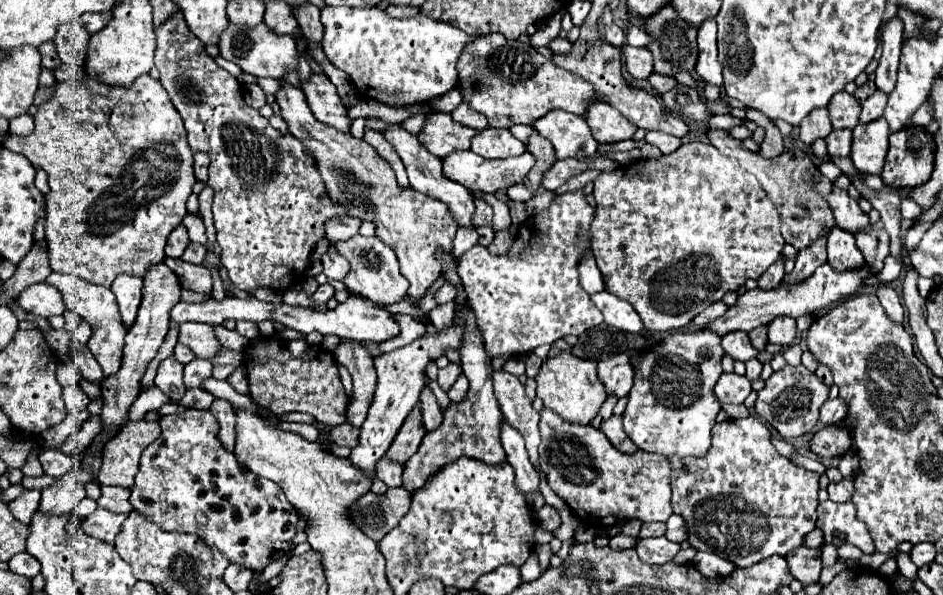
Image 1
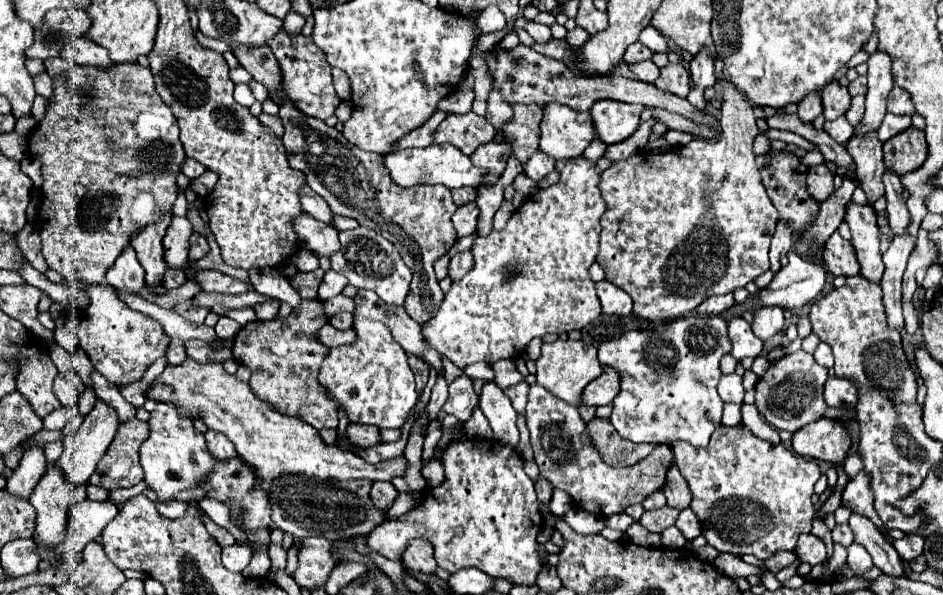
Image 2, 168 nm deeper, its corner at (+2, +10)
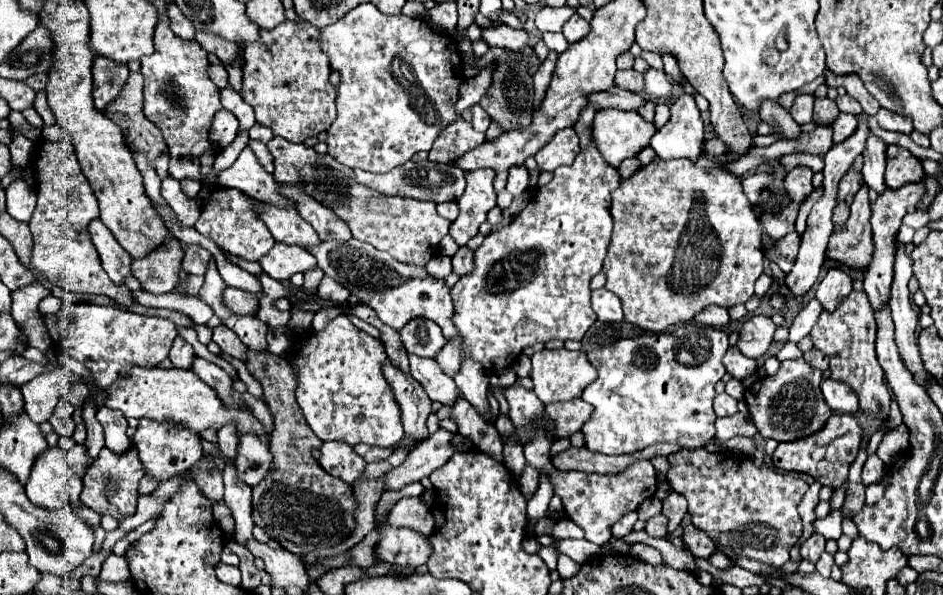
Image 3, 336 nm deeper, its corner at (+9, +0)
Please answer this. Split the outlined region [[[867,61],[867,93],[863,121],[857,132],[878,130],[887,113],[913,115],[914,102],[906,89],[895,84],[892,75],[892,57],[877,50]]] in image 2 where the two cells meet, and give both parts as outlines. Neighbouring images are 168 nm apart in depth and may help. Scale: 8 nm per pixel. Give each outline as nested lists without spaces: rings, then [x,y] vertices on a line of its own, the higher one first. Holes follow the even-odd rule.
[[[877,50],[867,61],[867,93],[863,121],[857,132],[878,130],[887,114],[887,98],[895,85],[892,75],[892,57],[886,51]]]
[[[897,84],[887,98],[887,113],[894,115],[913,115],[915,113],[914,102],[906,89],[901,89]]]

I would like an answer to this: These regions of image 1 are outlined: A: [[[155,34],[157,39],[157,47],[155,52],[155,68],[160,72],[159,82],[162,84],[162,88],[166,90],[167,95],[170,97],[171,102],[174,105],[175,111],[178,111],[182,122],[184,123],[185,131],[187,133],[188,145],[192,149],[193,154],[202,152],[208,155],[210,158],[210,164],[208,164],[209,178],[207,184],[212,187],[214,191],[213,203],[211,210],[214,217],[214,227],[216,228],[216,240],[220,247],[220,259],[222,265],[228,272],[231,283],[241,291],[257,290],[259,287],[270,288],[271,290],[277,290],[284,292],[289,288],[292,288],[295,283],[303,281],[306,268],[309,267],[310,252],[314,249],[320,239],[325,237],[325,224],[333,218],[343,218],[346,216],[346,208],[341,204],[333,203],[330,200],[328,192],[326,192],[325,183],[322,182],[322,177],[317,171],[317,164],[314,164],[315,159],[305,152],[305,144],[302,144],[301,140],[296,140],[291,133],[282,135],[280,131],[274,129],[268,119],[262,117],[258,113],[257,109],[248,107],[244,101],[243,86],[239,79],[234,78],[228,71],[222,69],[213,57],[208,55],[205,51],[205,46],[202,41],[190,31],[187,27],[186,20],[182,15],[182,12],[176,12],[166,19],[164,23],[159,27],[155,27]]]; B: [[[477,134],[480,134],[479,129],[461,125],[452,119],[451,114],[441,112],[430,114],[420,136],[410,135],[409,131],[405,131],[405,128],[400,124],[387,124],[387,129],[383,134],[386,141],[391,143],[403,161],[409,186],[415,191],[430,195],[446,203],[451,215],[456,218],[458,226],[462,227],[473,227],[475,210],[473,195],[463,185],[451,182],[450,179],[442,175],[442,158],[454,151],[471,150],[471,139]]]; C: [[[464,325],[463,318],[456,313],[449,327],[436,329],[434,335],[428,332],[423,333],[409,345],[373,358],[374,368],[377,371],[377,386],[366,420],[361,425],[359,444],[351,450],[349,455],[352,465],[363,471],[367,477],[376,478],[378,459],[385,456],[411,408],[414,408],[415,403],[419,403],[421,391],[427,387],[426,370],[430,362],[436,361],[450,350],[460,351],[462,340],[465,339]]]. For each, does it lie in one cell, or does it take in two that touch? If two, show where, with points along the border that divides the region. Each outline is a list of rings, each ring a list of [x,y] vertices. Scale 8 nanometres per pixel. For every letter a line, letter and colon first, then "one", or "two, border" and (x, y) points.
A: one
B: two, border (417, 136), (417, 140), (424, 147), (432, 154), (441, 158)
C: one

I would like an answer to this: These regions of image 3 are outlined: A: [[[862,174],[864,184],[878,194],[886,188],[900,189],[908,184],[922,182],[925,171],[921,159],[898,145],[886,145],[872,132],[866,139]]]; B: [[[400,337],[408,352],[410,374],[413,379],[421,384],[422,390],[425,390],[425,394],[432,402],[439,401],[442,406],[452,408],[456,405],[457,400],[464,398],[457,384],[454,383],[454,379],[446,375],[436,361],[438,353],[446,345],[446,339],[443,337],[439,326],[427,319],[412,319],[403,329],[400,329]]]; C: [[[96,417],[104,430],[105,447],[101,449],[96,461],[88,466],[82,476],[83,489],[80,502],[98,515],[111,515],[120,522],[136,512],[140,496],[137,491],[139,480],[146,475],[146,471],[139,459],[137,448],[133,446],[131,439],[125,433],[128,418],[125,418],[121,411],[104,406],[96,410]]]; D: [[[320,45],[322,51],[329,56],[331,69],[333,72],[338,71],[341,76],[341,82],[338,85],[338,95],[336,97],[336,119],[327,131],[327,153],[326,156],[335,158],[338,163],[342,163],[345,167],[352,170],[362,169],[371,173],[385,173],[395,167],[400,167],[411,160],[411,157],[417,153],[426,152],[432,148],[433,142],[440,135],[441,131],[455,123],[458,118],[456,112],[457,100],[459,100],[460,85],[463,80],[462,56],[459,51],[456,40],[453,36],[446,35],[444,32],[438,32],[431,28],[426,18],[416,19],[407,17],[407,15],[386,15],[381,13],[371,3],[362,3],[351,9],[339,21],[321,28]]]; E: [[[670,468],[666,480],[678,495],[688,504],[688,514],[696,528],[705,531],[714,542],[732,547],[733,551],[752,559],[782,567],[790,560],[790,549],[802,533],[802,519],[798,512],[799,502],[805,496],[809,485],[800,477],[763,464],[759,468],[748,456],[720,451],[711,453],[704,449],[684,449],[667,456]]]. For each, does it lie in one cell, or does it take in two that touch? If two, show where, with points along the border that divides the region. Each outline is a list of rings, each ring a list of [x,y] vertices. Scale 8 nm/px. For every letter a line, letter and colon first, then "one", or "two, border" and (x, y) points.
A: two, border (888, 145), (885, 150), (883, 174), (886, 187)
B: two, border (408, 354), (417, 354), (422, 358), (432, 358), (435, 360)
C: two, border (132, 445), (126, 452), (120, 454), (105, 447)
D: one
E: one

